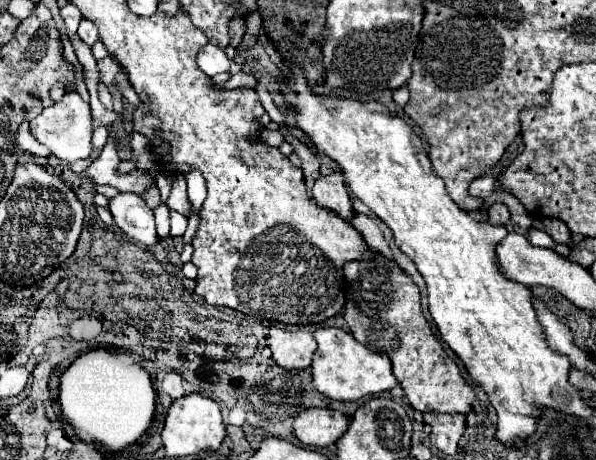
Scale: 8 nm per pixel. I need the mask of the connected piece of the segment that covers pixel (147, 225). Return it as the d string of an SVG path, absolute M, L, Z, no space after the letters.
M119 193L115 199L109 201L109 211L115 219L115 225L131 239L149 247L159 241L153 211L145 205L141 195Z

